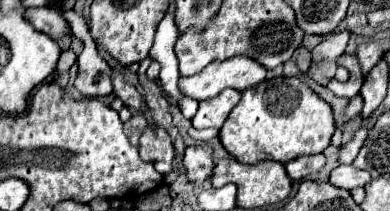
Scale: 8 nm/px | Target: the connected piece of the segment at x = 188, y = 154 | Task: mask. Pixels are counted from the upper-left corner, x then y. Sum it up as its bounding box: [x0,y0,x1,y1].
[183,143,215,185]

